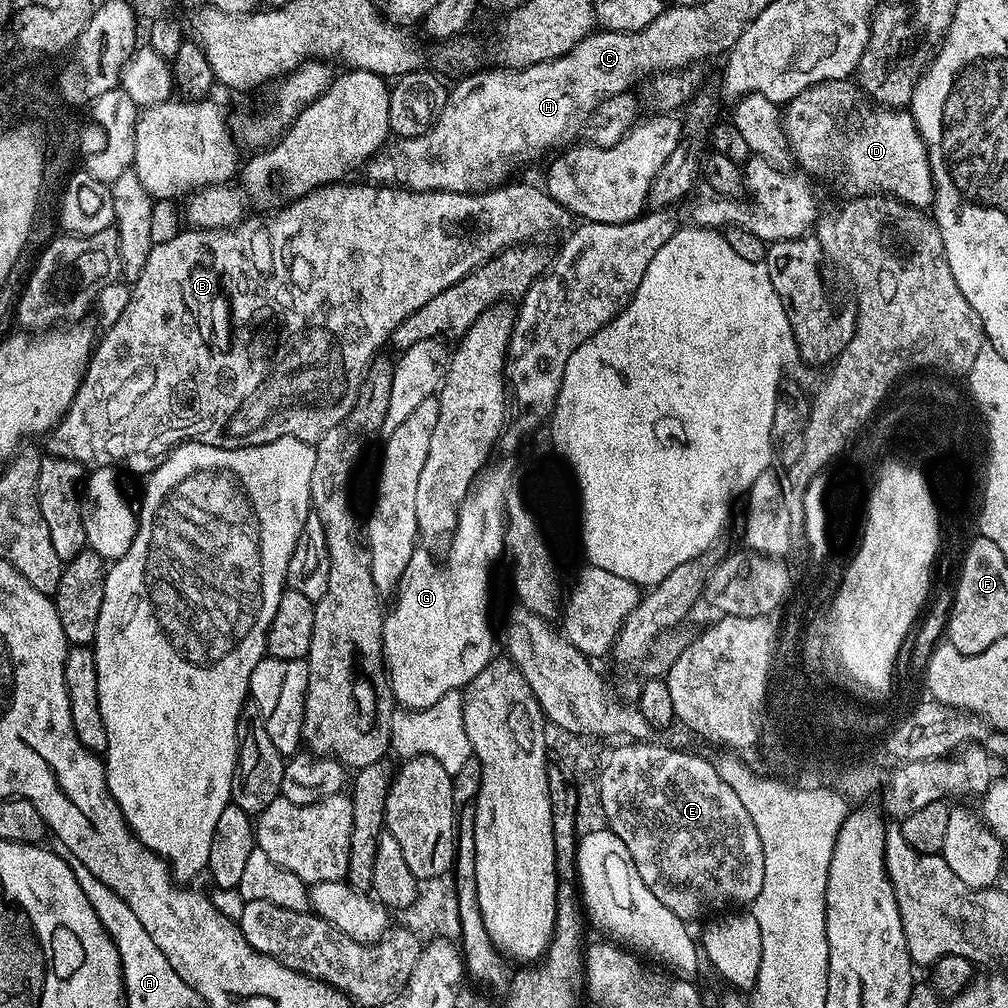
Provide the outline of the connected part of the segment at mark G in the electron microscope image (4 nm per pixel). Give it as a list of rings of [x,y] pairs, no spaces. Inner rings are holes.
[[[443,531],[438,553],[430,548],[418,546],[407,563],[406,570],[400,577],[392,608],[384,615],[383,644],[386,663],[390,668],[392,684],[390,688],[393,699],[408,710],[429,708],[442,698],[443,694],[467,687],[468,683],[493,661],[494,638],[490,628],[490,586],[476,586],[474,590],[460,590],[460,596],[452,596],[452,604],[448,606],[448,572],[444,576],[444,565],[449,557],[450,548],[455,541],[451,531]]]

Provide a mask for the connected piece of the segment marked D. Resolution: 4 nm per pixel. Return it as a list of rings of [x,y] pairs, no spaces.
[[[850,80],[815,84],[790,100],[782,121],[797,165],[813,179],[832,182],[846,198],[890,188],[916,204],[931,207],[935,203],[935,179],[911,111],[873,108],[865,100],[865,93]]]

